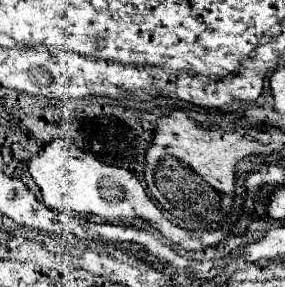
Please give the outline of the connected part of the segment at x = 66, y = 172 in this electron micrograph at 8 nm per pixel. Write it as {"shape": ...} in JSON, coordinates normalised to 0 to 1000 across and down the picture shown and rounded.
{"shape":[[[186,488],[165,502],[130,544],[102,564],[102,599],[151,676],[151,711],[165,725],[204,739],[235,732],[242,746],[263,746],[263,760],[298,763],[298,746],[354,753],[368,767],[432,767],[446,780],[474,780],[502,767],[537,801],[551,801],[586,843],[607,857],[628,857],[656,878],[691,878],[719,864],[691,836],[691,808],[649,808],[642,794],[600,780],[544,718],[544,704],[516,683],[488,627],[439,585],[418,578],[375,578],[347,564],[340,551],[298,537],[277,509],[263,509],[256,488]]]}

